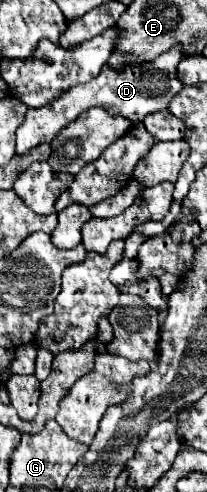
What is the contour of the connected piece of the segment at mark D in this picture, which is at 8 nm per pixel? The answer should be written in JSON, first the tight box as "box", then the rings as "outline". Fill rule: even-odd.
{"box":[16,45,184,155],"outline":[[[176,45],[170,51],[162,53],[156,61],[152,63],[144,63],[144,65],[130,65],[124,67],[122,71],[114,71],[108,65],[100,71],[100,75],[88,83],[70,87],[68,91],[64,91],[64,95],[60,95],[58,99],[54,99],[52,103],[40,107],[40,109],[28,109],[24,123],[18,127],[16,131],[16,153],[24,155],[28,153],[32,147],[38,147],[40,143],[52,143],[52,139],[56,137],[56,133],[60,129],[64,129],[68,123],[76,121],[76,117],[90,109],[90,107],[104,107],[110,115],[122,115],[130,121],[142,121],[148,113],[156,113],[168,107],[168,103],[172,101],[172,97],[184,87],[180,83],[180,79],[176,77],[176,65],[182,59],[182,49]],[[30,135],[34,139],[34,143],[30,143]]]}

